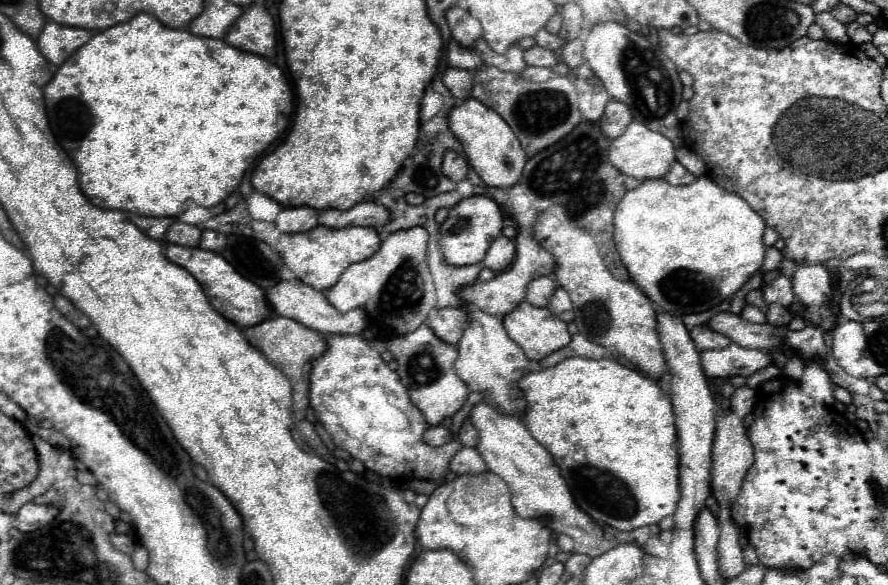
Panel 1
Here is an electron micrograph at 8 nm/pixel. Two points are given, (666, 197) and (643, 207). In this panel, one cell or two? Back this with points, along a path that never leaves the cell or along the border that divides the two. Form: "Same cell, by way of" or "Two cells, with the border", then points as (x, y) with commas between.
Same cell, by way of (661, 212)

